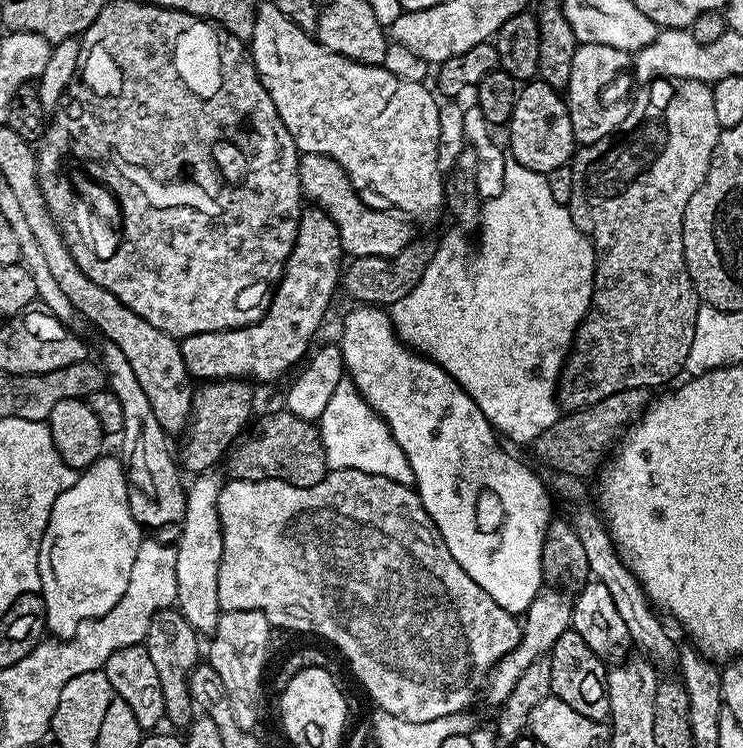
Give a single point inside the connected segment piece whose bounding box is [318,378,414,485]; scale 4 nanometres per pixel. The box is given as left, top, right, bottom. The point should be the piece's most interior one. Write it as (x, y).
(353, 435)

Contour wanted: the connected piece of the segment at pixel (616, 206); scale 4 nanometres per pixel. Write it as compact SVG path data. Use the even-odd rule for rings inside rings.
M652 78L647 81L648 88L644 88L636 96L636 101L628 108L626 122L617 131L611 132L593 144L583 145L575 153L570 167L574 174L574 194L570 194L567 204L568 213L572 215L574 226L582 235L592 241L592 253L596 255L596 275L592 285L592 302L584 321L576 329L576 337L568 356L564 360L564 369L560 371L560 380L556 383L556 402L565 413L581 412L584 408L602 402L602 398L610 398L610 394L618 394L622 390L631 388L663 389L677 379L676 375L684 368L692 347L696 344L698 331L698 310L702 303L696 292L694 282L686 270L686 254L682 246L682 218L686 214L686 202L694 198L694 190L702 186L712 165L712 156L716 152L716 145L720 142L722 131L717 116L714 115L714 98L712 89L702 80L673 80L671 78Z

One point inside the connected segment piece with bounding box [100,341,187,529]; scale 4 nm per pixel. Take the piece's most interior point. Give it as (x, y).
(157, 497)

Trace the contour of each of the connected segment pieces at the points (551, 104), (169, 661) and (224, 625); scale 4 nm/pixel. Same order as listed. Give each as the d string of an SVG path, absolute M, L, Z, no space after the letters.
M539 78L519 89L514 114L506 125L506 131L511 159L535 172L547 174L558 166L568 164L578 148L565 97Z
M171 608L164 609L154 616L143 643L143 647L147 648L150 654L150 662L154 662L154 670L158 670L158 682L162 682L164 715L169 721L172 719L181 726L191 724L194 719L192 696L188 693L188 678L192 669L202 660L200 640L201 637L186 622L179 609Z
M234 610L221 612L220 621L216 631L211 633L212 645L207 645L206 660L218 674L221 689L231 707L236 724L243 732L252 732L256 724L256 699L260 696L260 679L264 676L264 663L268 660L268 639L271 638L273 629L268 619L261 612L254 610Z

